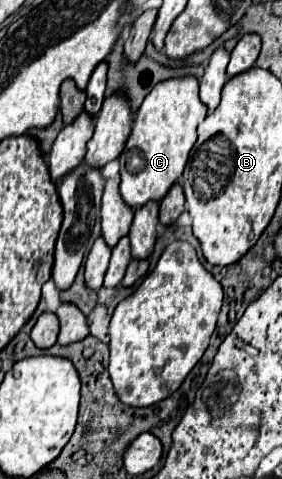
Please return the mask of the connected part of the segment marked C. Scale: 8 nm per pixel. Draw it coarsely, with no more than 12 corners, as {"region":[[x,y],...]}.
{"region":[[195,77],[159,83],[119,157],[123,201],[161,201],[207,107]]}

